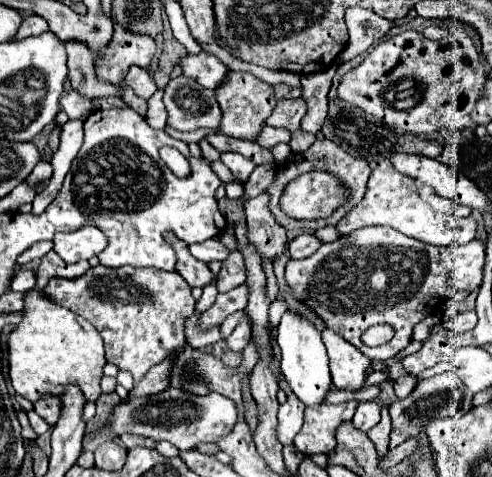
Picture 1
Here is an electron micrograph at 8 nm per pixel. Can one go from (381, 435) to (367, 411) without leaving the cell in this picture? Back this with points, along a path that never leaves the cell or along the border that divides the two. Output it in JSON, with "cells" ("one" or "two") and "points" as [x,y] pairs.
{"cells":"two","points":[[368,433],[372,428],[375,428],[380,423],[381,408]]}

